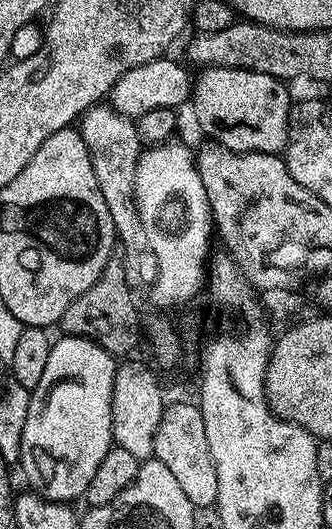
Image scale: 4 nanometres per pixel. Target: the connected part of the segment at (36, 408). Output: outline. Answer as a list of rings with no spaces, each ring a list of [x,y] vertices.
[[[66,335],[50,346],[48,363],[40,383],[31,392],[28,403],[28,419],[24,419],[24,431],[20,435],[17,464],[22,465],[22,473],[31,490],[45,501],[74,503],[86,492],[96,467],[104,455],[112,448],[112,428],[114,420],[110,415],[110,398],[114,393],[115,354],[109,353],[95,341],[81,335]]]

